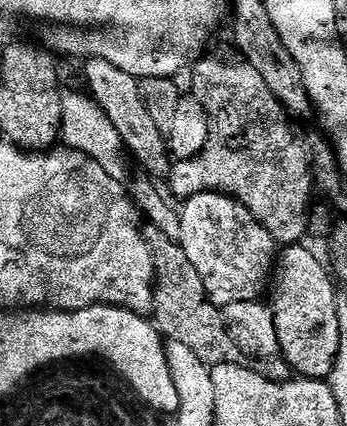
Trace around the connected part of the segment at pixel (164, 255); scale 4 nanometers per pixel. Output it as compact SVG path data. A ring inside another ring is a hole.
M145 223L142 230L143 237L150 246L151 257L154 258L156 274L155 306L152 314L157 328L167 341L185 344L211 368L218 365L236 365L253 370L267 381L284 382L293 379L292 367L283 357L254 359L230 338L229 330L221 318L219 305L209 298L201 275L191 265L190 258L187 257L185 248L179 244L179 241L170 238L158 226L150 223Z

